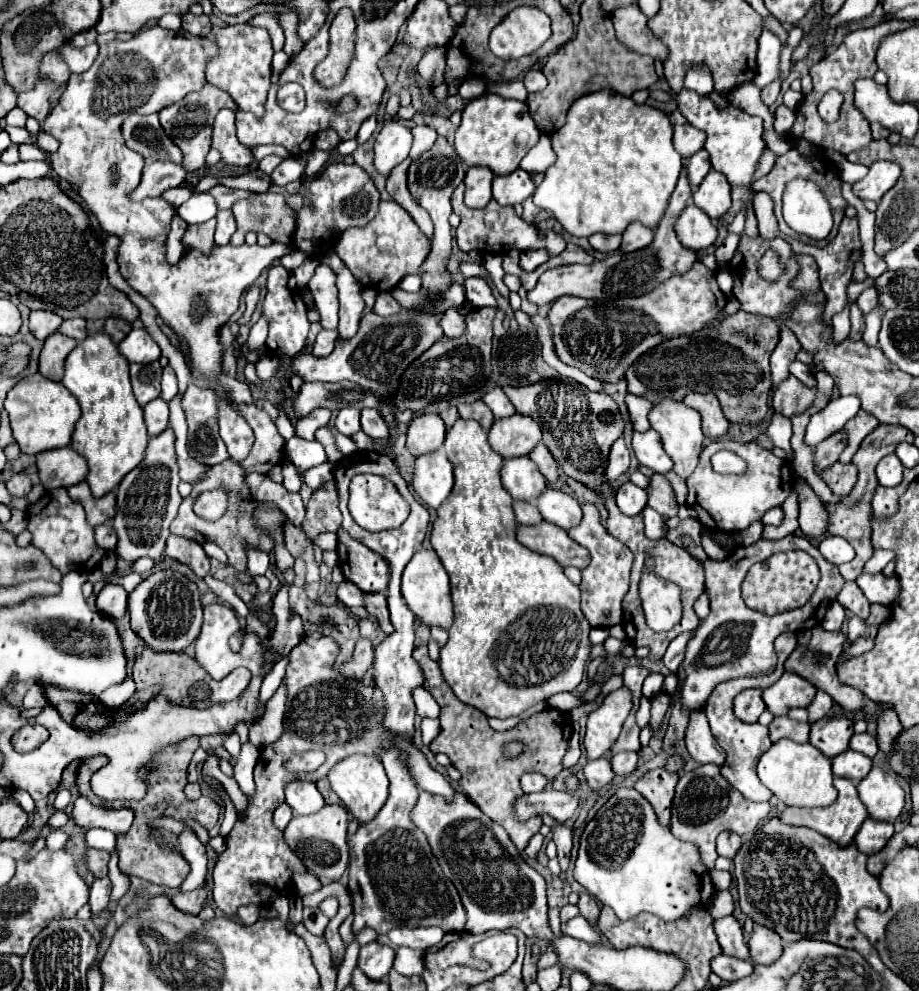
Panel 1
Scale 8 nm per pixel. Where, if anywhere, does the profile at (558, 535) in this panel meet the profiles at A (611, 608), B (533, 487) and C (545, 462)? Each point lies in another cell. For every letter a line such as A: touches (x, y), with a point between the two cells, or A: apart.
A: touches (582, 546)
B: apart
C: apart

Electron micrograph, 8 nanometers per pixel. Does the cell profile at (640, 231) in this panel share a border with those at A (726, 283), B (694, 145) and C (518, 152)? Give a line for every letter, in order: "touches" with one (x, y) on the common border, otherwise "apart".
A: apart
B: apart
C: apart

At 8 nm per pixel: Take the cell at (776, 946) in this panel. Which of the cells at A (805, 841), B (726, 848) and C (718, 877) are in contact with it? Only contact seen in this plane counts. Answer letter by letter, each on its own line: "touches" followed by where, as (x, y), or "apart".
A: touches (772, 930)
B: apart
C: apart

